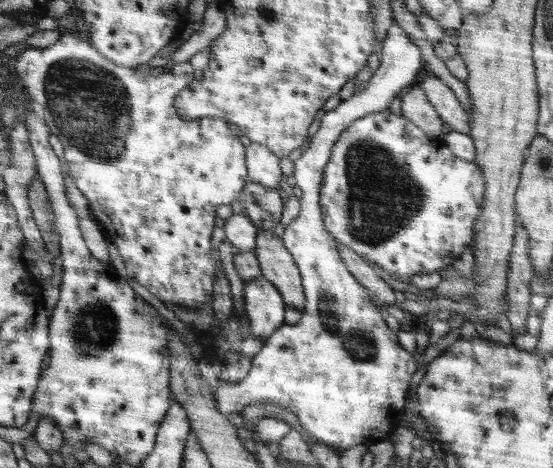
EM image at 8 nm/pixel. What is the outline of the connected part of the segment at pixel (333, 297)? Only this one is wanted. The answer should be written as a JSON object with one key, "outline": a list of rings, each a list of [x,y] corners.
{"outline":[[[395,20],[387,29],[386,38],[382,43],[384,52],[380,67],[371,75],[366,88],[360,92],[350,92],[321,114],[314,136],[310,139],[310,146],[301,154],[299,160],[294,162],[293,175],[297,182],[295,186],[302,190],[301,209],[298,216],[285,227],[282,240],[301,271],[306,293],[306,306],[303,308],[302,318],[297,324],[279,328],[274,331],[274,336],[270,335],[265,339],[263,347],[253,357],[253,366],[244,379],[234,384],[220,383],[214,389],[216,409],[224,417],[240,414],[246,406],[259,403],[274,404],[296,415],[302,428],[314,437],[318,444],[331,445],[342,451],[356,445],[364,445],[366,440],[371,442],[370,438],[388,439],[388,434],[396,430],[396,426],[400,426],[400,421],[403,421],[402,408],[406,402],[406,390],[412,375],[416,372],[412,356],[402,348],[396,333],[388,328],[380,308],[371,302],[369,289],[362,286],[340,260],[337,242],[325,227],[319,203],[325,167],[329,164],[331,152],[339,136],[358,118],[373,112],[389,110],[392,100],[398,98],[402,88],[415,83],[416,74],[421,70],[423,60],[418,46]]]}

